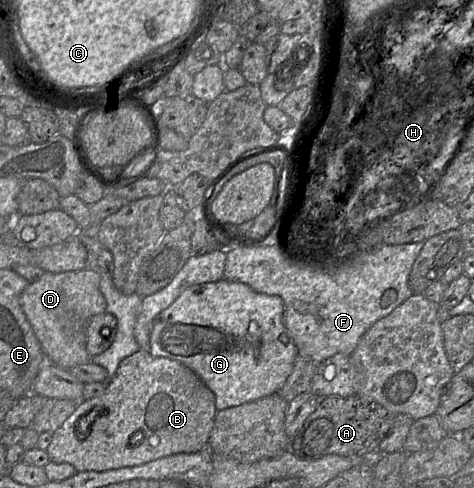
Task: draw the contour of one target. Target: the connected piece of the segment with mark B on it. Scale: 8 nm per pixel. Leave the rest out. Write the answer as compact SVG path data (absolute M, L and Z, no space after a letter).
M140 349L121 361L103 395L78 403L75 411L54 431L47 452L50 461L70 463L77 472L134 467L173 454L196 453L208 448L217 411L214 392L193 370L176 360L155 357Z

